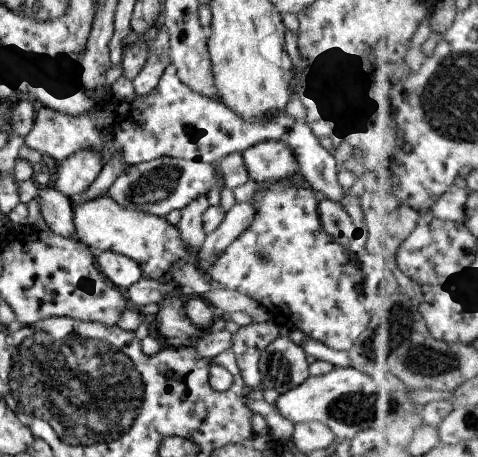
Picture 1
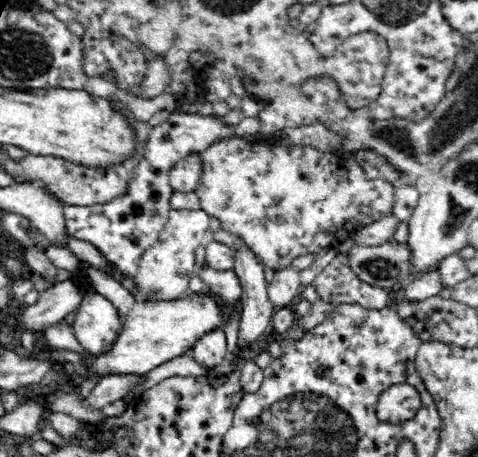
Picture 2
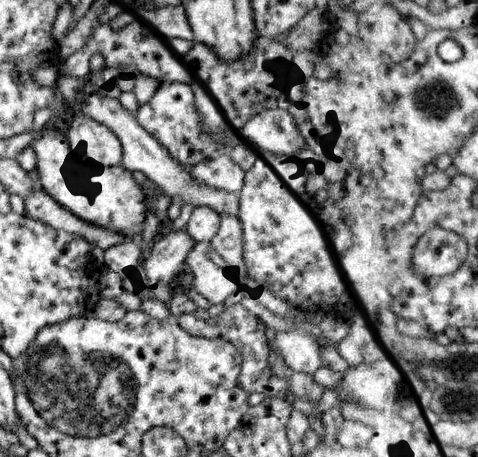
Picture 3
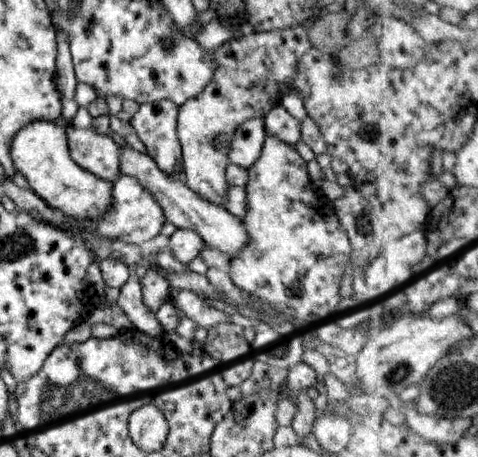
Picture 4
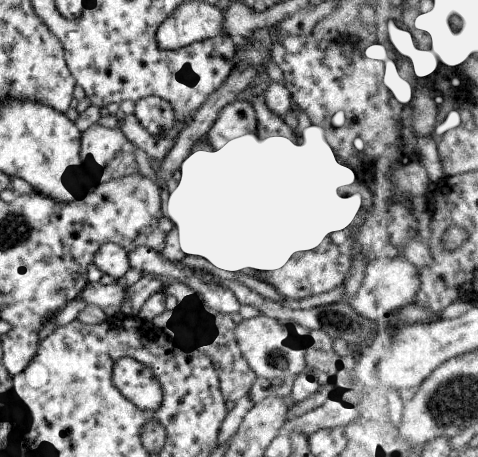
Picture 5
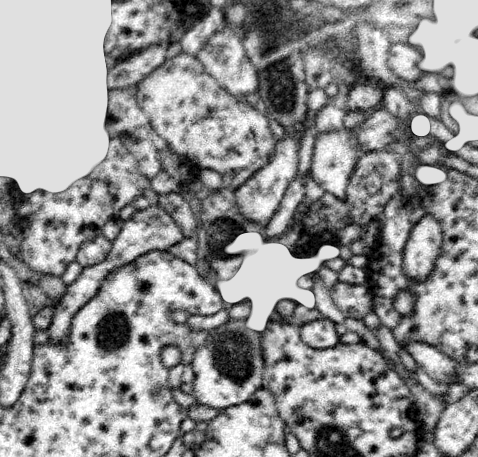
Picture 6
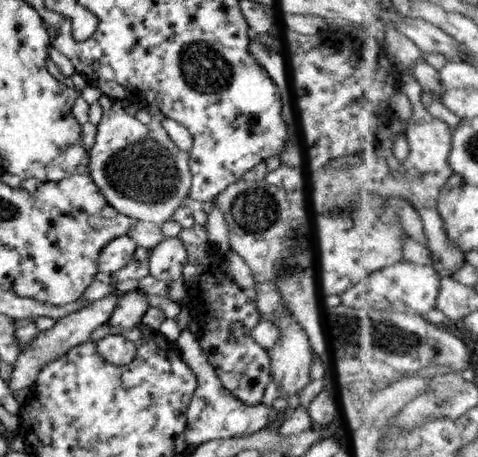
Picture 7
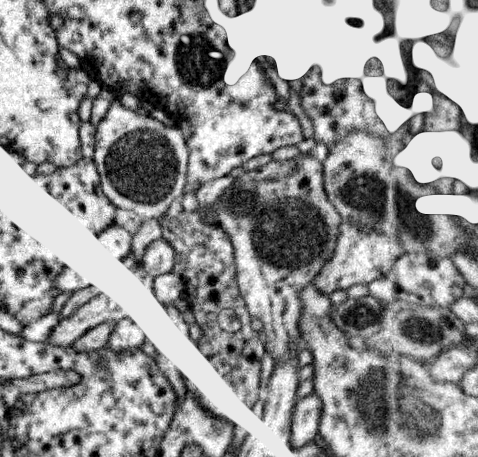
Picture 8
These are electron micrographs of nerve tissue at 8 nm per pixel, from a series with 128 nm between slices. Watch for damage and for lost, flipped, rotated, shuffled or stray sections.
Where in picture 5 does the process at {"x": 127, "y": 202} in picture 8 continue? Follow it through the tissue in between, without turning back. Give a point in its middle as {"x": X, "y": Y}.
{"x": 107, "y": 153}

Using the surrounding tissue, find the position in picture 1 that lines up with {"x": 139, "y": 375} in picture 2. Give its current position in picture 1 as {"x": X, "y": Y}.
{"x": 62, "y": 216}

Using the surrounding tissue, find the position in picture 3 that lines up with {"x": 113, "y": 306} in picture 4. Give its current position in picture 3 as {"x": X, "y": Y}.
{"x": 113, "y": 290}

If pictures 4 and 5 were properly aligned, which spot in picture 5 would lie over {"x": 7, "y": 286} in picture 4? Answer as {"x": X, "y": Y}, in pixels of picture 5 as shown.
{"x": 2, "y": 273}

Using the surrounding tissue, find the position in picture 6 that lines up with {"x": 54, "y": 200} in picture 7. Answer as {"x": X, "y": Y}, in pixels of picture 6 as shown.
{"x": 295, "y": 414}

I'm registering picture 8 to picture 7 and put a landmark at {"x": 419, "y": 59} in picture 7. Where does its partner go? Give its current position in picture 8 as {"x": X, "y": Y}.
{"x": 442, "y": 44}

